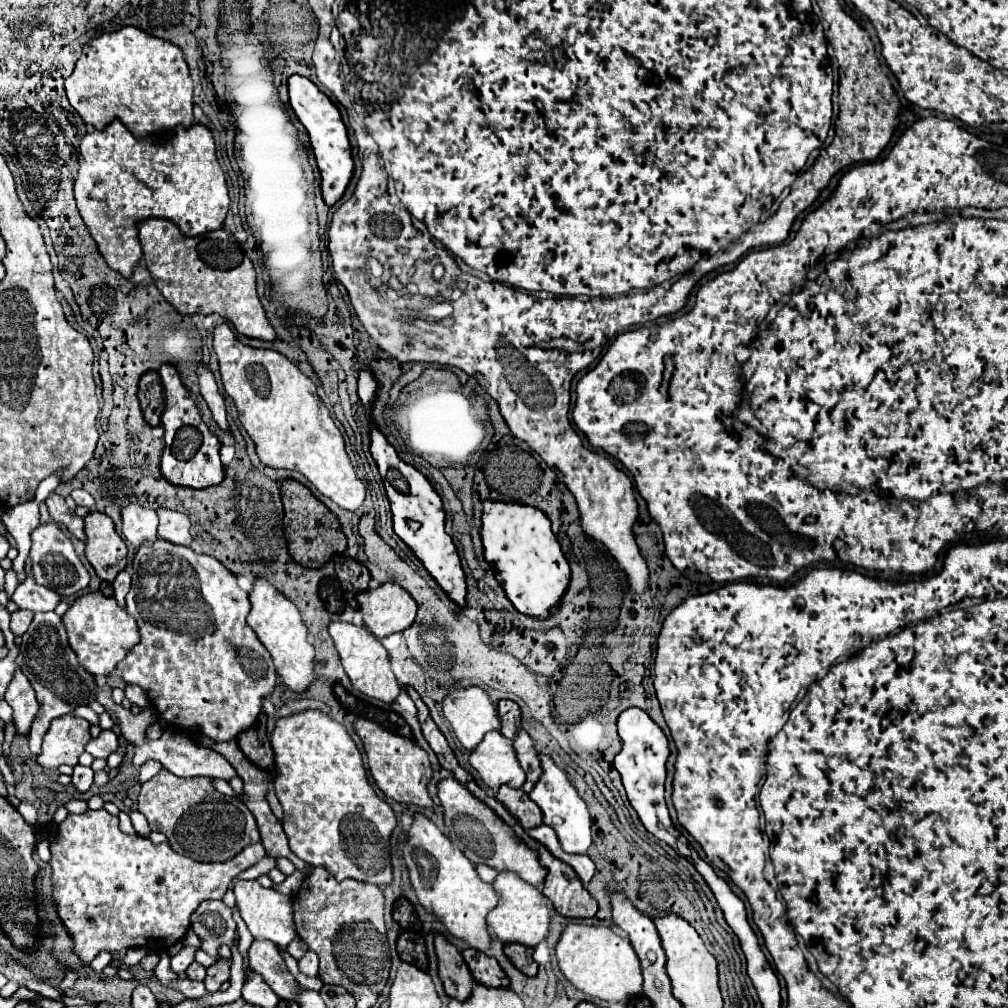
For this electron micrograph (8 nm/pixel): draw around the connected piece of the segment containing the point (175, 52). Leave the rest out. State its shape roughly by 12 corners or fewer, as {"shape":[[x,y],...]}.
{"shape":[[138,27],[82,47],[64,83],[84,123],[192,125],[192,77]]}

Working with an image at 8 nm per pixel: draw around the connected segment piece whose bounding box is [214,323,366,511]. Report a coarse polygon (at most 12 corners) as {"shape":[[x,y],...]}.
{"shape":[[214,329],[224,389],[268,467],[338,507],[366,487],[316,385]]}

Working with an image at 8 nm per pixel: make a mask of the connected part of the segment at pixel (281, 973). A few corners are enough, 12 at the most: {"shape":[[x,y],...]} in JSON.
{"shape":[[254,939],[248,965],[280,999],[292,999],[296,979],[272,941]]}

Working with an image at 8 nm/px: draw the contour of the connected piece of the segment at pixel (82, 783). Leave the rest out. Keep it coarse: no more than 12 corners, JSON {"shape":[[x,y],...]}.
{"shape":[[74,767],[72,783],[88,791],[94,779],[92,767]]}

